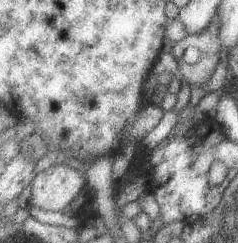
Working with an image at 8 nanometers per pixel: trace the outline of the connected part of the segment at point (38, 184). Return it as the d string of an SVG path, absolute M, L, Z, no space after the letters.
M67 164L50 166L38 173L32 183L31 206L52 211L66 209L88 186L86 177Z

